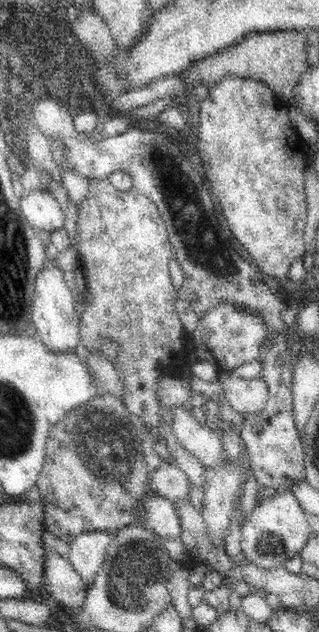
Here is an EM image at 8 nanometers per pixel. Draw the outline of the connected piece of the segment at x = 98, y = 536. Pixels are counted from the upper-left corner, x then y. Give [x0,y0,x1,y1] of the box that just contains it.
[67,530,117,587]

